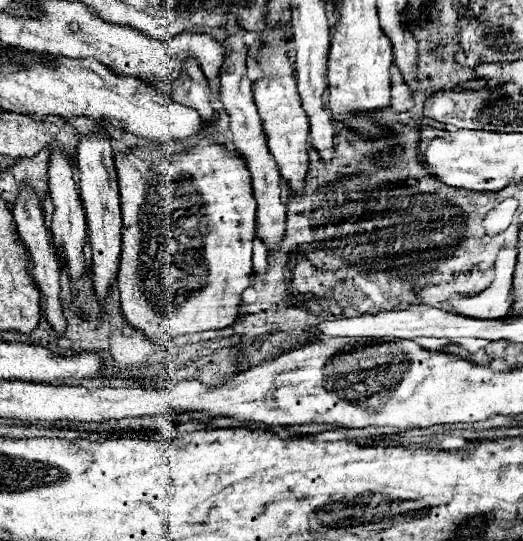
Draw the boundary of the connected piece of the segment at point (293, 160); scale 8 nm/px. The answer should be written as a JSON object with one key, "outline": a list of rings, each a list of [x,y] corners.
{"outline":[[[268,28],[266,44],[258,52],[258,64],[264,70],[264,78],[254,84],[254,102],[258,106],[258,114],[262,118],[262,128],[266,134],[268,150],[274,156],[282,180],[290,186],[294,194],[304,194],[304,180],[308,172],[308,116],[300,104],[300,96],[296,90],[296,80],[292,78],[292,64],[288,58],[288,38],[282,28]]]}

